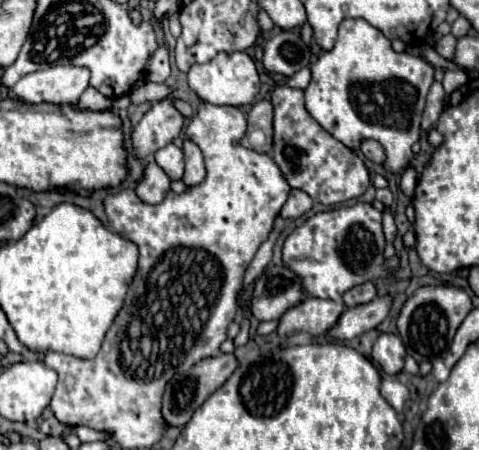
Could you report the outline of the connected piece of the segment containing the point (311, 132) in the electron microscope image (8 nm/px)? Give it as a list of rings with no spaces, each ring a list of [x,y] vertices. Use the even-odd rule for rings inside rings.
[[[275,87],[271,93],[275,107],[273,121],[273,149],[271,159],[279,167],[281,175],[291,189],[301,189],[323,205],[337,205],[349,199],[361,197],[371,185],[369,171],[355,151],[331,137],[305,109],[305,97],[301,89]]]

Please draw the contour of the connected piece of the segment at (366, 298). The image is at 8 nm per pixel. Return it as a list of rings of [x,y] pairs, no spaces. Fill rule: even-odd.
[[[367,281],[363,285],[349,289],[343,295],[343,303],[345,303],[345,307],[355,307],[355,305],[361,305],[361,303],[369,303],[371,299],[375,299],[375,295],[377,295],[375,281]]]

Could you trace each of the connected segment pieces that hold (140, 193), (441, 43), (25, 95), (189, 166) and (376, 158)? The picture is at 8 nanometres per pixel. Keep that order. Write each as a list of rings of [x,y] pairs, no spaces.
[[[155,161],[147,163],[145,175],[143,175],[141,183],[135,187],[137,197],[147,205],[157,205],[165,199],[165,195],[169,191],[171,191],[171,181],[163,173],[163,169],[159,169],[159,165],[155,165]]]
[[[449,33],[449,35],[445,35],[445,37],[441,37],[439,41],[437,41],[437,53],[441,55],[441,57],[445,57],[445,59],[453,59],[453,55],[455,55],[455,45],[457,45],[457,39]]]
[[[55,65],[19,79],[13,93],[25,103],[71,103],[75,105],[89,87],[89,69],[75,65]]]
[[[185,141],[183,153],[185,153],[185,175],[183,175],[183,183],[187,187],[203,183],[205,177],[207,177],[207,169],[205,169],[205,163],[203,163],[203,155],[199,153],[199,147],[193,141]]]
[[[363,141],[363,145],[361,145],[361,153],[363,153],[369,161],[379,163],[379,165],[383,165],[385,159],[387,159],[383,147],[381,147],[377,141]]]

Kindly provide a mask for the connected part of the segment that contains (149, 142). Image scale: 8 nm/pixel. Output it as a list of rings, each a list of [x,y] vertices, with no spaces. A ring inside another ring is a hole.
[[[171,99],[155,103],[133,129],[133,145],[139,157],[155,153],[155,149],[171,143],[183,129],[185,117]]]

